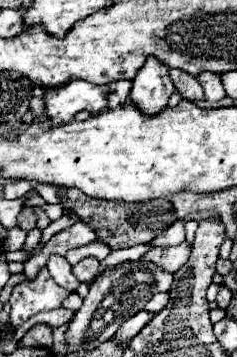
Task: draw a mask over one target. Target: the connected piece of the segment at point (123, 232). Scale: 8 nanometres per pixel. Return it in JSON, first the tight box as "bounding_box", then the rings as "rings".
{"bounding_box":[59,189,177,249],"rings":[[[59,189],[59,197],[63,207],[67,211],[75,211],[79,219],[87,221],[95,229],[97,237],[103,243],[107,243],[111,249],[125,249],[137,243],[149,243],[153,241],[153,237],[157,237],[177,219],[175,209],[167,199],[155,199],[155,201],[145,201],[143,205],[135,205],[135,203],[87,197],[79,189]]]}

